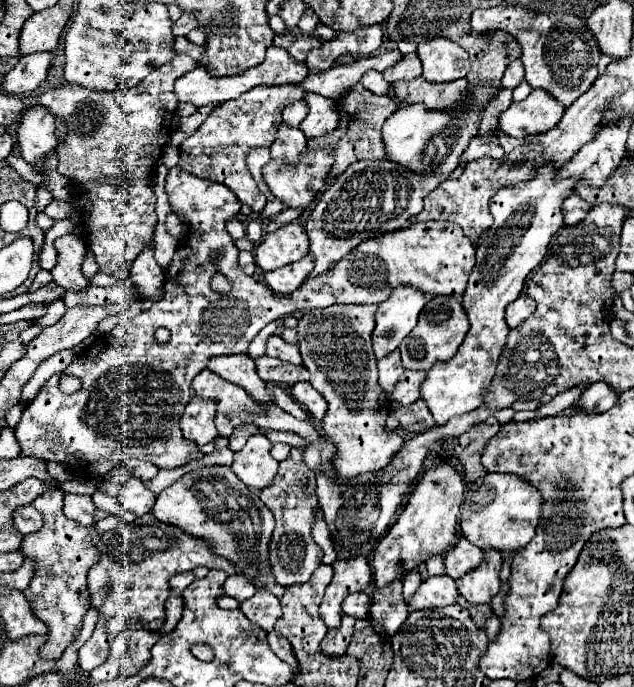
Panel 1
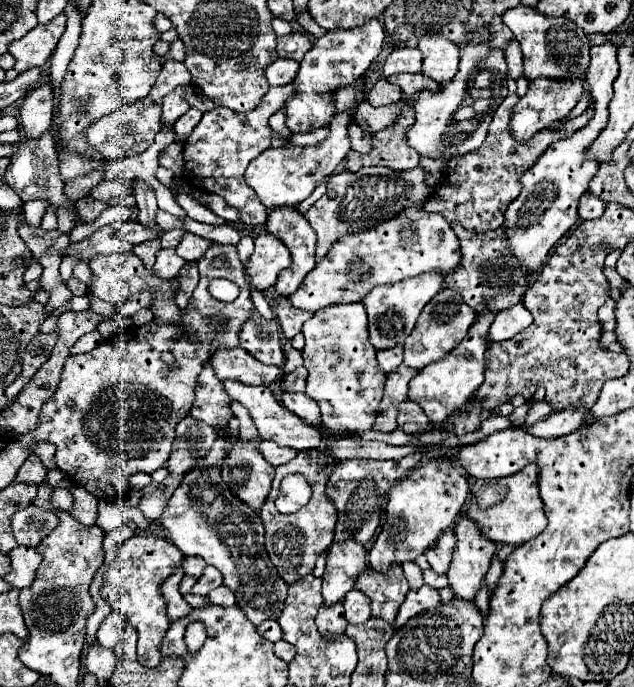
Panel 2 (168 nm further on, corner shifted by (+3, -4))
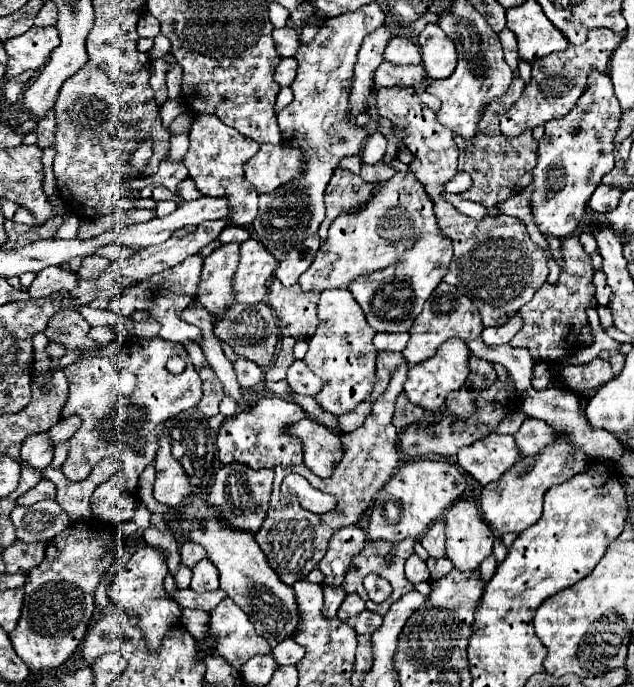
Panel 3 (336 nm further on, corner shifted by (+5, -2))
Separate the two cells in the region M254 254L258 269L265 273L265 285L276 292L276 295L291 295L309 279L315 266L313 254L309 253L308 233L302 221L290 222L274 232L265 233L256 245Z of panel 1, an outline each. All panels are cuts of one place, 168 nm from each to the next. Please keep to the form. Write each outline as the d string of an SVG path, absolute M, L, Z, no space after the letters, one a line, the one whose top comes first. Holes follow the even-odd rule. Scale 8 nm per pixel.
M290 222L274 232L265 233L255 247L255 262L263 273L298 262L309 253L304 222Z
M308 253L298 262L265 273L264 283L270 287L272 292L276 292L276 295L289 296L300 288L306 279L309 279L314 266L313 254Z

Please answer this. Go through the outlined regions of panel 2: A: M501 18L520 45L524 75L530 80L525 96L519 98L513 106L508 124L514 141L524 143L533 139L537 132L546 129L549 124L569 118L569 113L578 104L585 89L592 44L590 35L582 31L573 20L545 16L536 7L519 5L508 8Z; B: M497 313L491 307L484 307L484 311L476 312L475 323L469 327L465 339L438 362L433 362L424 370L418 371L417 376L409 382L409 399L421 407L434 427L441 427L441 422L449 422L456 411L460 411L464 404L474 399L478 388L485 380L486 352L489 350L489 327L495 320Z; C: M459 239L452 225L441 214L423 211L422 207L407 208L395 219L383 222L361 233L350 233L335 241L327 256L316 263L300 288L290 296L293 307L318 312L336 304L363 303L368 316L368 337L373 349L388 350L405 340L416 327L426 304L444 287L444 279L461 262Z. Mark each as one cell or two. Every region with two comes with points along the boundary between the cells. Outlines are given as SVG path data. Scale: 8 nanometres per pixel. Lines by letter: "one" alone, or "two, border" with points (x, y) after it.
A: two, border (530, 81), (541, 77), (549, 77), (551, 79), (574, 77), (584, 84)
B: one
C: two, border (444, 278), (437, 271), (427, 271), (387, 285), (377, 285), (362, 302)

